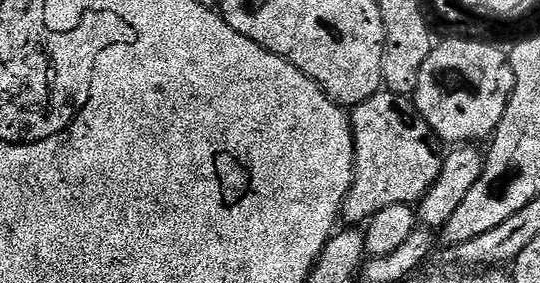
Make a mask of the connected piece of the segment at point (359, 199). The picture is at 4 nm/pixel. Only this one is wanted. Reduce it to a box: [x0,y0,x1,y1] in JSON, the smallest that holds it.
[341,89,444,225]

